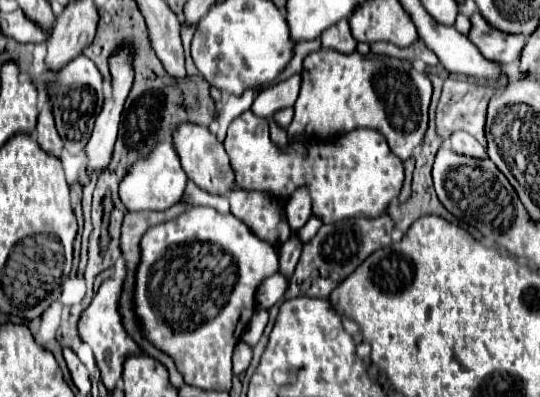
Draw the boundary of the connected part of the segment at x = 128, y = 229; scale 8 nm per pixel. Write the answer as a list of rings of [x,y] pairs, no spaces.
[[[179,202],[179,204],[175,204],[175,206],[171,206],[169,210],[163,210],[163,212],[127,212],[125,214],[125,220],[123,220],[123,226],[121,226],[121,242],[119,242],[121,254],[127,262],[125,286],[133,284],[135,268],[137,268],[137,262],[139,262],[139,238],[141,238],[141,234],[155,224],[177,218],[185,210],[187,208],[183,206],[183,202]]]

